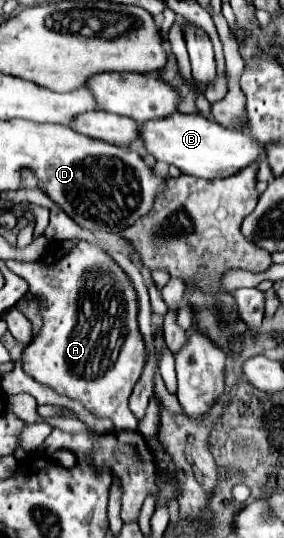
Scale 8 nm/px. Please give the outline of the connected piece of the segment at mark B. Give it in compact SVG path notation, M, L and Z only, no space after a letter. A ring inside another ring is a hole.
M173 113L171 117L165 117L161 121L147 121L141 125L141 139L145 143L145 149L157 161L165 161L169 165L175 165L181 173L203 179L231 177L233 173L239 173L245 167L263 161L267 157L265 147L257 143L253 137L221 127L219 123L199 113L195 115Z

